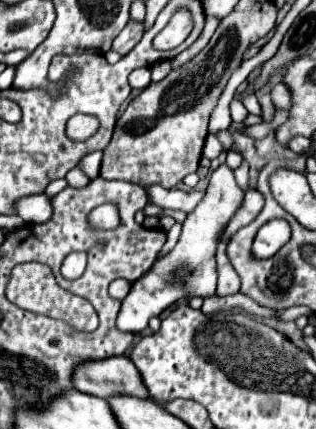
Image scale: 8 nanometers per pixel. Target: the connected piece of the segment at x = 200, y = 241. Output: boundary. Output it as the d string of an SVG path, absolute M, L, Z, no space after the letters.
M221 164L209 178L209 188L197 208L187 214L183 222L183 232L179 236L177 246L157 260L153 268L143 274L137 282L131 284L131 292L121 304L121 312L117 316L117 328L121 332L141 332L147 328L149 318L159 316L167 306L181 298L191 296L213 296L217 288L217 268L215 268L215 250L221 230L227 226L231 216L243 204L243 190L237 186L233 170L227 164Z

